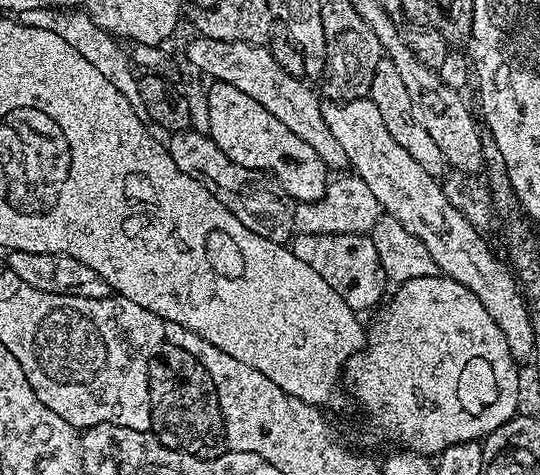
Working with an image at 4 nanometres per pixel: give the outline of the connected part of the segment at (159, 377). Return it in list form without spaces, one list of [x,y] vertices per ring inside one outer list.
[[[165,341],[148,360],[148,388],[152,410],[152,430],[158,442],[172,450],[213,457],[225,452],[224,422],[220,394],[207,366],[184,347]]]

